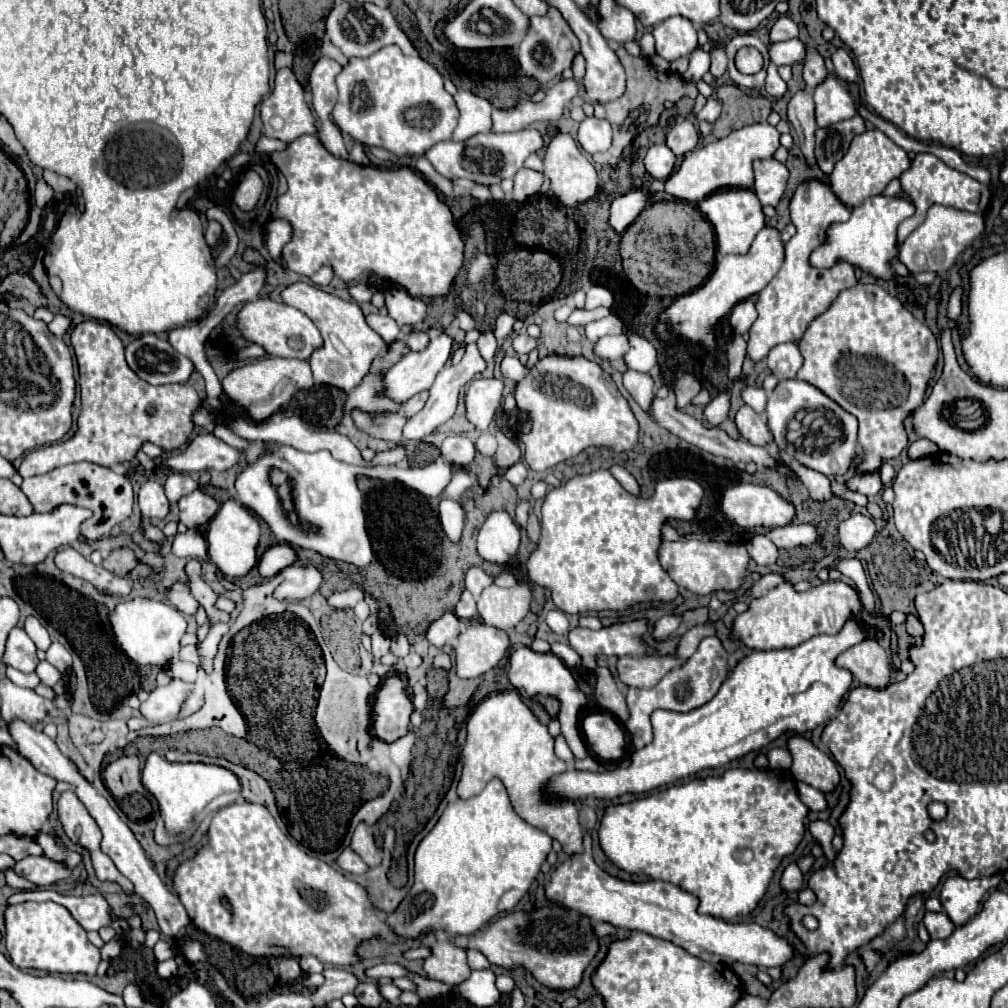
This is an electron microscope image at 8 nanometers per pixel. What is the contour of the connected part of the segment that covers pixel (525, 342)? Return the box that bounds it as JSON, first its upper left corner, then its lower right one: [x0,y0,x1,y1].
[512,331,538,355]

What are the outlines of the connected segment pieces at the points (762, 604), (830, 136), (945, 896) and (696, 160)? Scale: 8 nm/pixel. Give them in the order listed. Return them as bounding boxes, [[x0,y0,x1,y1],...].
[[734,581,860,649],[816,115,866,175],[940,875,1002,927],[664,123,780,203]]

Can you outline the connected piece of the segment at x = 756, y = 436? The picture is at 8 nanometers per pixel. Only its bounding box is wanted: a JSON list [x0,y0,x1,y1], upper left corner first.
[736,405,772,447]

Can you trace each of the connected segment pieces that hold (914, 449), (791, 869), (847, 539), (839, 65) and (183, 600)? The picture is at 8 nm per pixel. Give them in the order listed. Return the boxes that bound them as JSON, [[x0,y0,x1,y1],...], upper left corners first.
[[908,439,938,459],[780,863,804,891],[838,513,876,553],[832,49,858,83],[166,585,200,615]]

